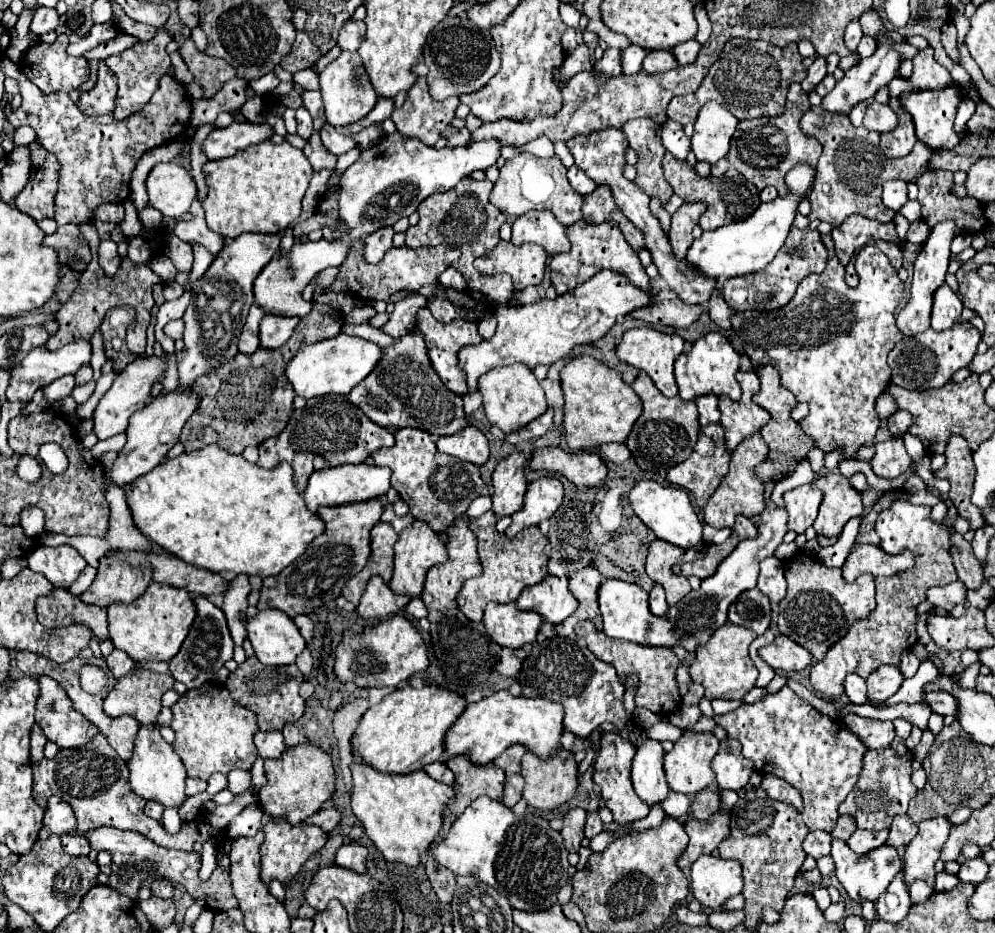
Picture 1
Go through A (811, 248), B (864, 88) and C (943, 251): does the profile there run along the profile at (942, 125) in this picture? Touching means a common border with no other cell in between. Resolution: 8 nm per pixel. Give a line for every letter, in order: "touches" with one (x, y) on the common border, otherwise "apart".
A: apart
B: apart
C: apart

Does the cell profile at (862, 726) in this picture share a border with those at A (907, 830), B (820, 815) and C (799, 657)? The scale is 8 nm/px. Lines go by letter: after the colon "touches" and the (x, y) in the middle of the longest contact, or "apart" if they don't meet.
A: apart
B: touches (854, 734)
C: apart

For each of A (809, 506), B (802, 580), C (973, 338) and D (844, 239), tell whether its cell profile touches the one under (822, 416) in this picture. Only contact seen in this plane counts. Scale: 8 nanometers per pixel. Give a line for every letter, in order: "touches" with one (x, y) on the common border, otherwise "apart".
A: apart
B: apart
C: touches (887, 356)
D: touches (834, 252)

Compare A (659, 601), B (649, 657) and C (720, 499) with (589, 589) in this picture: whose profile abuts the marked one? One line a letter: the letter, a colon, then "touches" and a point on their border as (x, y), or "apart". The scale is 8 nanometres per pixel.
A: apart
B: touches (592, 622)
C: apart

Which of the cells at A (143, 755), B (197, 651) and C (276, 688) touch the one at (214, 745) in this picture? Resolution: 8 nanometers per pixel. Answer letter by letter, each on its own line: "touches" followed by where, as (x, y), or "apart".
A: touches (180, 759)
B: touches (201, 685)
C: touches (242, 706)

